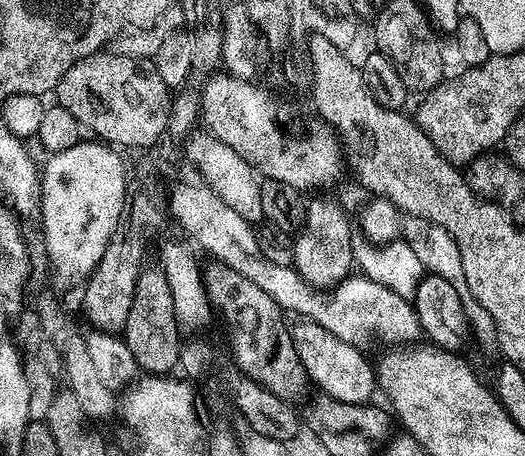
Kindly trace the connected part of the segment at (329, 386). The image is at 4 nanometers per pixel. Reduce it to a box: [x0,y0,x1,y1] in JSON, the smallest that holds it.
[290,323,378,405]

